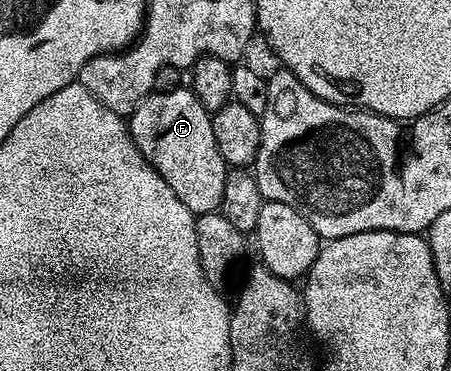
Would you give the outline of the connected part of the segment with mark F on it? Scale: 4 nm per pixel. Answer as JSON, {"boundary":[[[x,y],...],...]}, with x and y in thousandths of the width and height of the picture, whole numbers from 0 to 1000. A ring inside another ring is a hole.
{"boundary":[[[399,237],[359,253],[330,253],[299,288],[295,305],[284,310],[282,337],[286,364],[299,377],[308,410],[317,410],[317,420],[348,456],[353,474],[361,474],[361,485],[379,496],[379,518],[388,518],[388,528],[397,528],[397,539],[406,539],[406,550],[415,550],[415,561],[432,582],[488,569],[503,450],[486,410],[486,388],[477,388],[466,299],[455,296],[450,280],[441,280],[426,240]]]}

